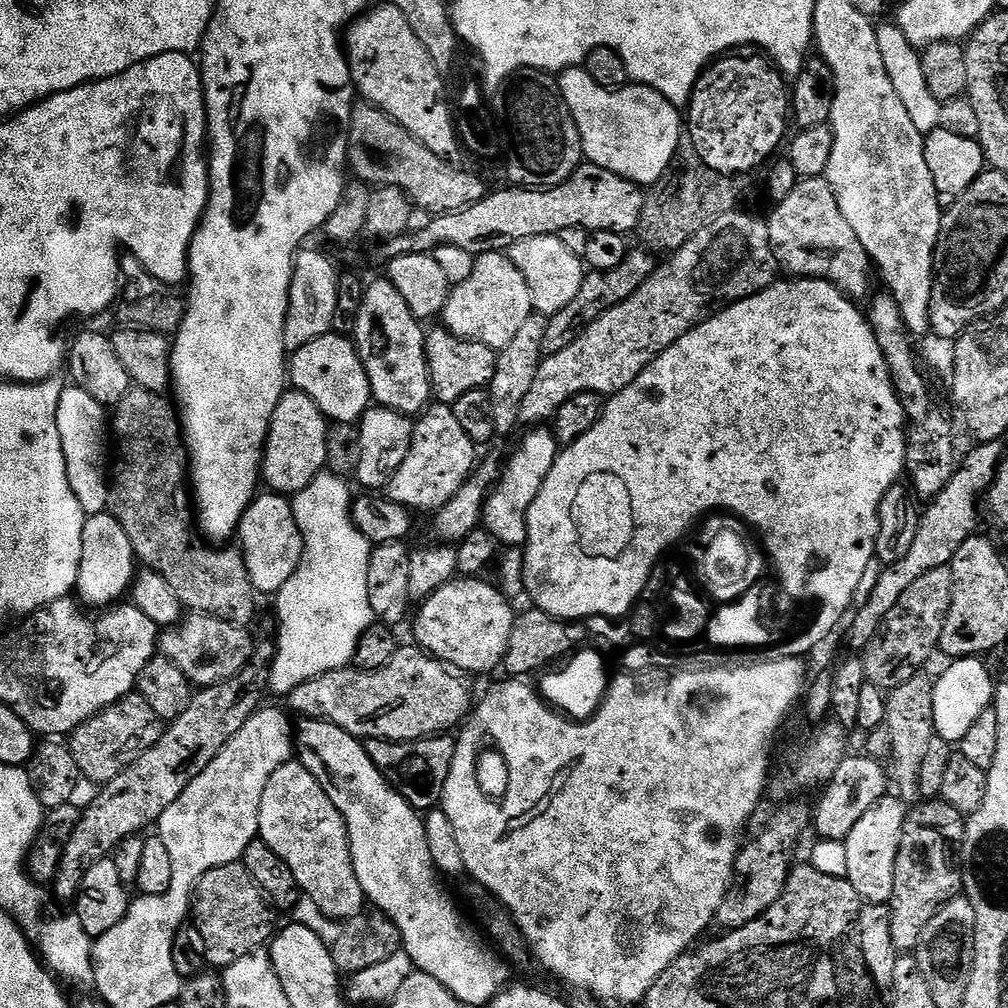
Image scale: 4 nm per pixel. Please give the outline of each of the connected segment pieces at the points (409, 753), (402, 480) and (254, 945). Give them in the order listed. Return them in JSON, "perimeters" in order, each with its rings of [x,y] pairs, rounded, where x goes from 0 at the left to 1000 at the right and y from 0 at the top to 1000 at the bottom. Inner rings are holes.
{"perimeters":[[[[444,728],[427,730],[424,734],[365,734],[363,741],[371,760],[385,771],[402,796],[414,804],[429,804],[439,795],[442,772],[446,772],[446,760],[450,756],[451,733]]],[[[430,400],[410,420],[405,453],[389,471],[383,485],[384,495],[414,509],[436,508],[438,502],[452,493],[456,483],[468,471],[474,459],[472,448],[474,441],[468,438],[466,431],[462,431],[462,427],[458,427],[454,415],[450,415],[450,407],[443,401]]],[[[238,855],[216,859],[212,863],[208,863],[194,876],[194,884],[190,886],[188,913],[203,936],[203,953],[209,959],[211,956],[215,960],[214,962],[224,961],[238,950],[248,947],[249,944],[261,941],[275,924],[274,909],[276,910],[275,902],[266,896],[266,890],[262,888],[256,875],[252,875],[248,863],[244,863],[241,856]]]]}

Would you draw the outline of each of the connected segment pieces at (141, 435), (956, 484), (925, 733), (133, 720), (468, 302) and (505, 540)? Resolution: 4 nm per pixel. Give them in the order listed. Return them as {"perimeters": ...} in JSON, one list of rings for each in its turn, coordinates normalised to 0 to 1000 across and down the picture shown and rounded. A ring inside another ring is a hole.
{"perimeters":[[[[132,384],[125,395],[114,402],[113,412],[109,417],[109,433],[110,436],[115,436],[115,457],[110,457],[109,460],[106,507],[119,519],[121,526],[125,526],[132,553],[138,559],[140,556],[144,564],[161,569],[161,573],[165,573],[165,577],[173,584],[173,589],[177,589],[184,604],[200,611],[211,611],[220,617],[249,620],[249,615],[255,614],[256,588],[248,577],[242,550],[237,543],[211,542],[195,531],[192,493],[188,487],[188,453],[183,426],[172,398],[163,396],[167,395],[160,390]]],[[[992,438],[983,440],[969,439],[960,449],[955,449],[947,470],[938,478],[938,486],[931,490],[927,495],[920,497],[917,509],[911,512],[913,521],[911,530],[907,530],[907,538],[903,542],[899,554],[895,558],[887,558],[875,565],[861,597],[854,603],[849,603],[849,612],[841,623],[841,639],[849,645],[855,645],[871,629],[871,625],[877,619],[879,609],[891,601],[891,593],[899,589],[899,584],[906,577],[911,577],[915,569],[923,569],[923,565],[939,563],[944,559],[946,550],[954,546],[954,538],[969,531],[972,520],[972,504],[974,508],[974,493],[979,489],[982,481],[988,473],[988,463],[997,455],[997,441]]],[[[911,669],[903,673],[903,677],[895,677],[895,681],[884,684],[880,688],[879,712],[877,718],[883,724],[885,748],[879,765],[888,789],[897,795],[898,799],[905,800],[913,794],[911,768],[915,764],[915,756],[923,736],[929,730],[927,720],[927,675],[923,670]]],[[[137,688],[122,690],[115,698],[110,698],[69,727],[69,741],[80,771],[84,775],[92,774],[95,780],[102,779],[109,768],[126,762],[138,750],[145,748],[145,744],[161,732],[164,721],[164,715],[153,708],[145,692]]],[[[489,248],[471,255],[466,276],[445,289],[438,321],[460,337],[469,337],[495,347],[506,343],[514,326],[529,312],[526,284],[522,284],[518,268],[514,268],[514,264],[510,264],[510,260],[499,249]]],[[[532,423],[524,429],[516,437],[516,441],[512,444],[512,449],[505,454],[504,460],[499,461],[496,477],[491,480],[488,487],[484,490],[484,497],[480,500],[479,523],[484,525],[486,530],[490,530],[490,534],[496,537],[497,541],[515,545],[524,536],[524,507],[526,502],[530,502],[530,494],[534,494],[534,486],[538,486],[538,478],[542,478],[542,470],[546,470],[546,466],[550,462],[552,453],[556,451],[557,441],[552,439],[552,430],[547,424]]]]}

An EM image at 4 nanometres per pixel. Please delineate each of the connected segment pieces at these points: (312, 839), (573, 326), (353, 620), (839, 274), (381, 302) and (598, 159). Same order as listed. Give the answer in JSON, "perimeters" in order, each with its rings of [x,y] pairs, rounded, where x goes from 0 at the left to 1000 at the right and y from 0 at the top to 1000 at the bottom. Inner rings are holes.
{"perimeters":[[[[287,756],[276,760],[276,764],[272,764],[272,768],[268,768],[268,772],[264,776],[264,784],[260,784],[260,800],[256,804],[256,819],[258,820],[257,832],[262,833],[264,839],[268,839],[268,843],[272,843],[272,847],[276,847],[276,851],[280,851],[280,855],[284,855],[284,859],[288,859],[288,864],[291,865],[299,886],[314,896],[315,902],[319,903],[326,911],[340,915],[362,904],[363,890],[359,883],[359,875],[355,875],[355,867],[351,867],[351,855],[347,847],[347,831],[345,830],[343,815],[339,812],[335,800],[331,800],[331,796],[327,796],[327,788],[323,788],[323,784],[319,784],[315,772],[312,772],[312,768],[308,768],[308,764],[304,764],[304,760],[300,760],[297,756]]],[[[625,248],[617,261],[609,264],[609,268],[600,270],[584,269],[577,280],[577,288],[573,288],[573,296],[562,304],[562,308],[554,308],[554,312],[544,314],[542,335],[538,335],[541,353],[554,351],[554,347],[562,347],[565,339],[569,339],[578,326],[585,324],[603,306],[609,305],[613,300],[625,296],[633,284],[637,284],[653,265],[653,258],[646,249]],[[651,257],[651,258],[650,258]]],[[[324,466],[313,472],[308,478],[308,482],[304,482],[304,486],[294,489],[289,493],[290,505],[292,506],[292,514],[296,518],[296,526],[302,535],[302,549],[298,555],[296,565],[292,565],[292,569],[288,573],[288,577],[284,577],[284,581],[280,581],[280,585],[273,588],[272,595],[274,595],[274,608],[272,614],[274,616],[274,640],[276,641],[276,649],[270,658],[270,665],[266,668],[266,682],[271,688],[275,687],[278,692],[285,692],[296,681],[300,681],[300,677],[304,677],[308,673],[315,673],[324,667],[330,667],[336,663],[346,662],[352,656],[353,642],[359,633],[359,629],[363,629],[363,625],[371,618],[369,610],[369,602],[367,601],[367,589],[363,585],[363,565],[365,559],[369,553],[370,541],[366,540],[365,536],[356,526],[351,522],[349,517],[349,497],[351,495],[350,489],[345,489],[346,477],[340,472],[333,472]]],[[[809,175],[794,179],[788,188],[784,188],[784,192],[780,192],[780,196],[769,205],[761,219],[764,244],[771,263],[777,269],[779,266],[783,275],[818,278],[838,294],[850,300],[856,299],[862,293],[865,274],[867,278],[867,263],[855,240],[851,240],[843,220],[835,216],[835,208],[831,208],[831,196],[827,196],[827,188],[821,178]]],[[[384,276],[366,281],[361,288],[359,304],[351,314],[353,333],[351,340],[359,355],[363,375],[367,375],[370,398],[378,405],[398,409],[413,415],[426,404],[430,396],[429,376],[423,355],[423,329],[418,318],[403,304],[403,296]]],[[[575,65],[560,68],[554,82],[586,162],[636,185],[648,185],[658,178],[677,134],[677,111],[672,104],[640,83],[623,81],[618,86],[598,87]]]]}

